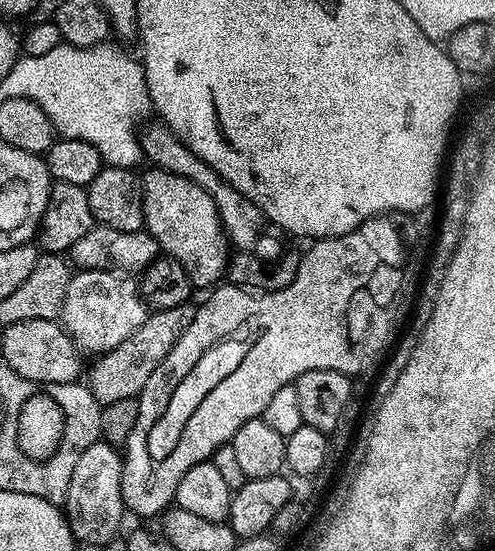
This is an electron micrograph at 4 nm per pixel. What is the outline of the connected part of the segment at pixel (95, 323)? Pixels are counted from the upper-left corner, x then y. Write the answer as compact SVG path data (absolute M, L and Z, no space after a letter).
M79 269L68 284L60 315L60 325L69 334L79 351L101 356L124 344L140 324L144 324L148 307L133 277L113 270Z

